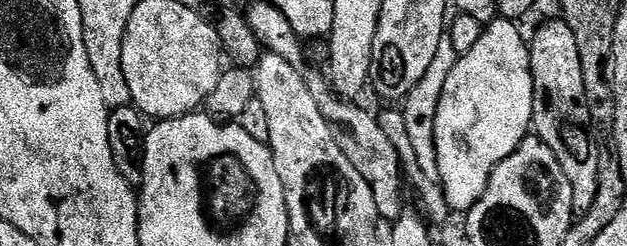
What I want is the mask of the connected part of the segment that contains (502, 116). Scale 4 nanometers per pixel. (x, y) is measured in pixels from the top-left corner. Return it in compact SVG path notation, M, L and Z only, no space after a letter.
M506 18L492 20L484 27L481 38L477 38L473 50L460 55L457 66L453 66L453 74L449 74L449 78L445 82L445 90L441 94L441 106L437 106L437 166L439 167L439 183L443 185L443 193L449 202L452 213L466 214L470 212L471 207L485 194L493 170L505 158L509 158L509 154L513 154L513 150L517 150L517 146L532 131L531 119L533 118L535 91L533 90L533 74L531 73L531 49L525 36L523 40L523 32L518 28L519 26L516 21Z

